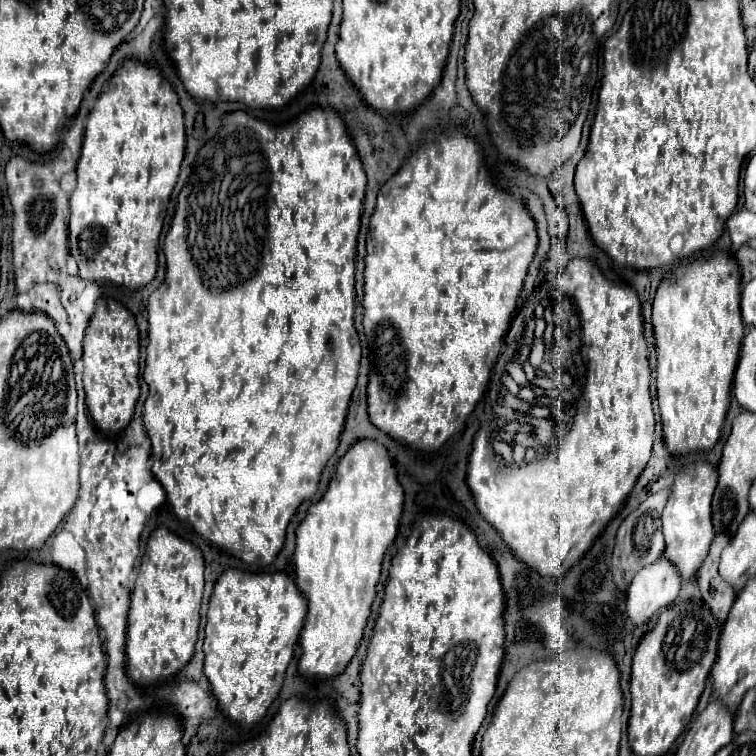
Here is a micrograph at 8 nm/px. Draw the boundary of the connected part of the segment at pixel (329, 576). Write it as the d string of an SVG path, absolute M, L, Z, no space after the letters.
M373 439L357 441L337 463L325 497L317 505L309 507L307 517L297 527L295 583L309 601L309 611L303 621L299 639L303 647L303 655L299 661L301 675L335 677L355 655L363 637L367 617L371 613L371 603L375 599L375 587L381 575L381 559L397 535L401 509L403 489L397 481L397 469L389 451Z

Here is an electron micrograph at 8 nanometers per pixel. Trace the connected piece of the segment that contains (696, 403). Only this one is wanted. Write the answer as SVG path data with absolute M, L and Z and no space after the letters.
M717 253L705 263L689 263L661 279L653 299L657 345L657 403L669 453L709 451L715 447L729 409L729 389L739 359L745 325L741 319L739 263Z

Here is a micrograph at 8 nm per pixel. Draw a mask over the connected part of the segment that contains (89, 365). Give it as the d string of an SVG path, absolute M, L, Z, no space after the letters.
M113 299L97 301L83 341L83 363L83 387L89 415L101 431L117 435L129 425L139 397L139 331L133 313L123 303Z

